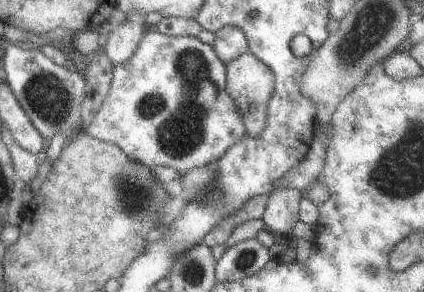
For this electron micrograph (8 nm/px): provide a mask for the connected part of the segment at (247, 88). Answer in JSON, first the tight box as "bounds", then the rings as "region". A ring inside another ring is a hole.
{"bounds":[226,51,274,136],"region":[[[248,51],[233,58],[226,64],[227,93],[235,100],[240,109],[246,133],[250,136],[257,135],[266,124],[267,108],[269,100],[274,92],[274,75],[258,57]]]}

